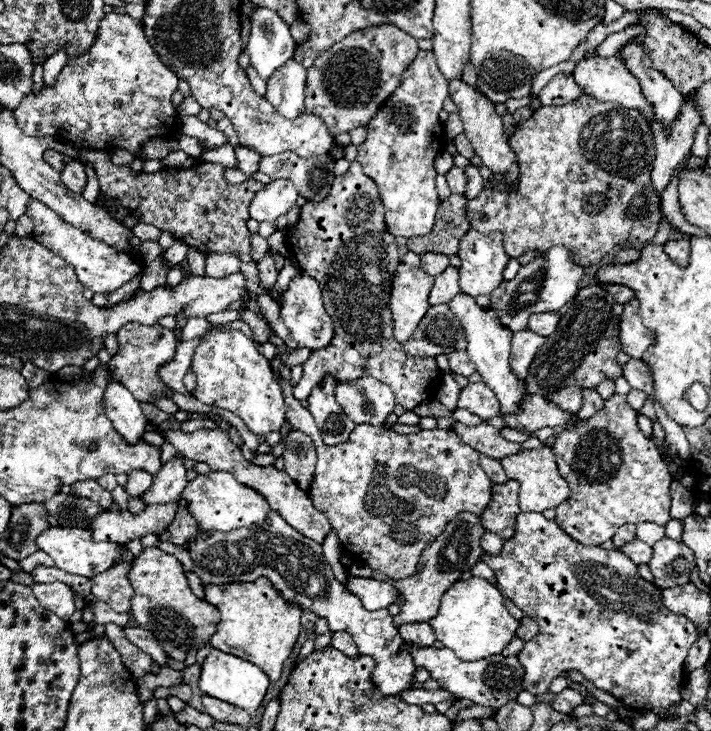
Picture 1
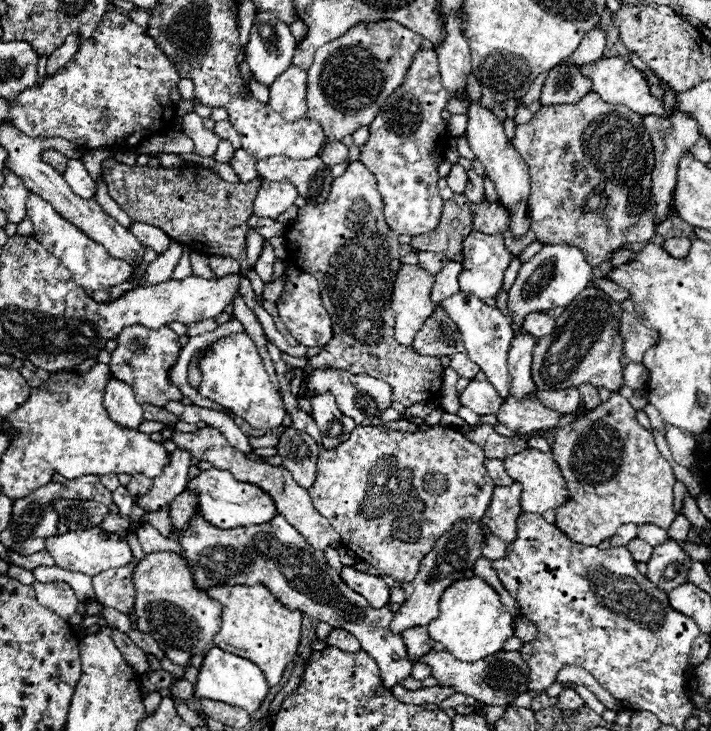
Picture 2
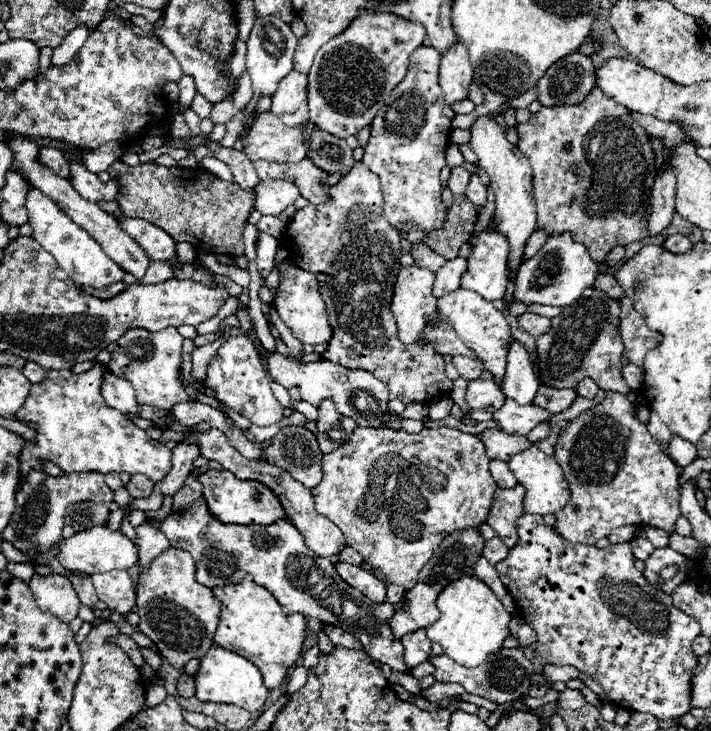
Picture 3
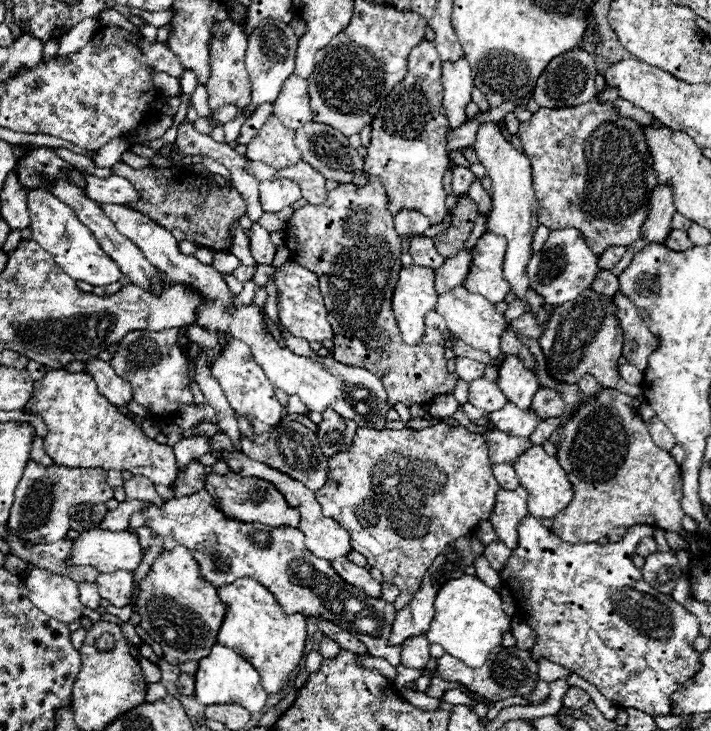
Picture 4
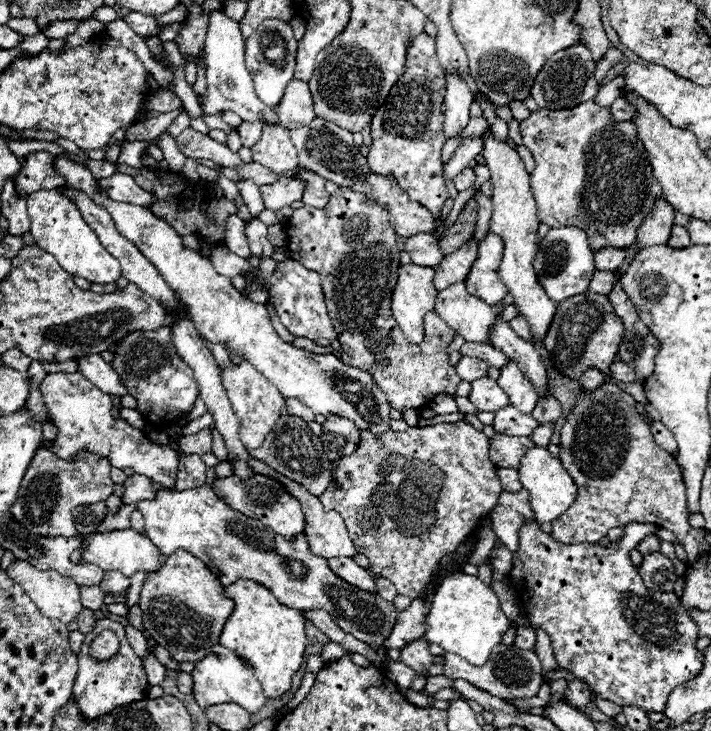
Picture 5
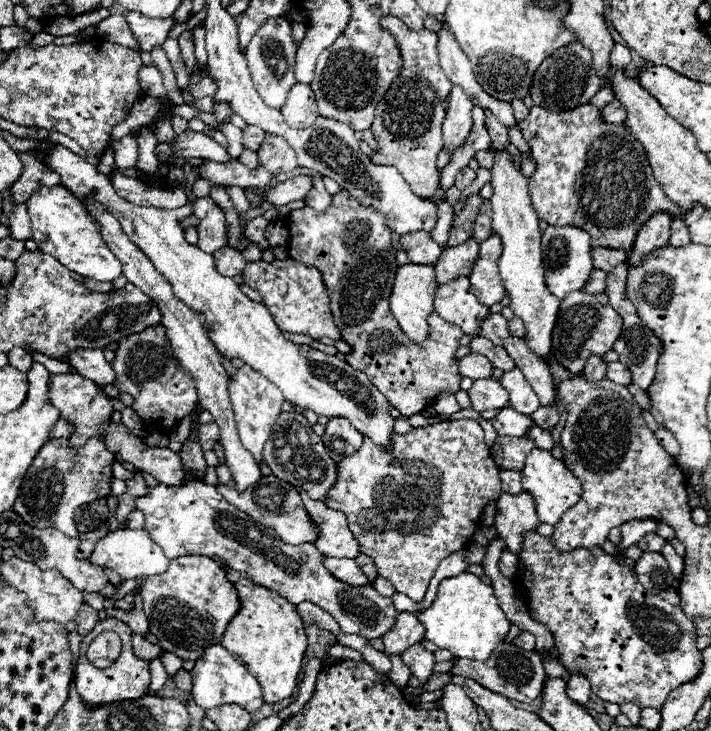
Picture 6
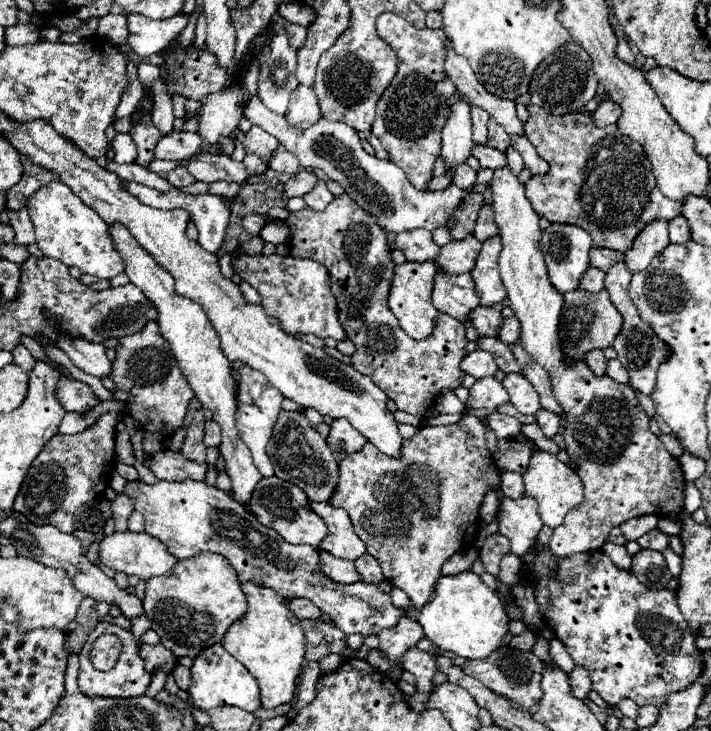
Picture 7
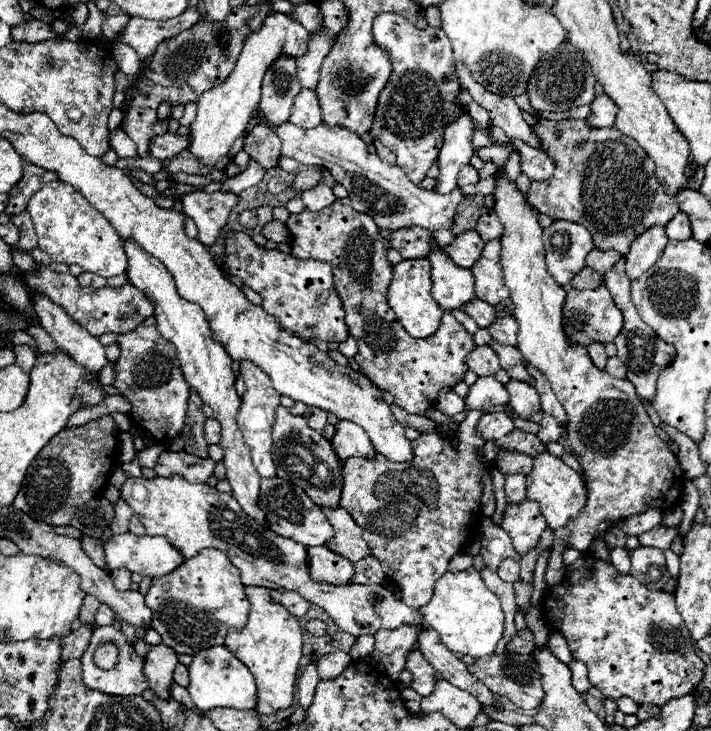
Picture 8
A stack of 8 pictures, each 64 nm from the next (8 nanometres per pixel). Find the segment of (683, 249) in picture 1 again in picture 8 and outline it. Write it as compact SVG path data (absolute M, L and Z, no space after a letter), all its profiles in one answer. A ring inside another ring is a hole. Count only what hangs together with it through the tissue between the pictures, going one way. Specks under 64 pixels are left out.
M678 212L668 224L666 224L666 236L668 240L686 240L692 236L690 218L684 212Z

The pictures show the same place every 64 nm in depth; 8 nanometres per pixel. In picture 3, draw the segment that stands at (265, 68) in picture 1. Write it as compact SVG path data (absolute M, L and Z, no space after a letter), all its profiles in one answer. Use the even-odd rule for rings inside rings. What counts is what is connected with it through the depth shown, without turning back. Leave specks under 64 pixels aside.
M264 16L264 18L258 18L254 28L252 28L252 34L248 38L248 54L246 54L246 70L250 74L250 80L252 80L252 90L254 90L254 96L252 100L244 106L244 110L248 114L252 114L256 110L256 104L260 100L260 96L272 96L272 92L278 88L280 80L284 76L288 76L294 68L294 50L296 50L296 42L298 38L294 36L294 32L290 30L290 24L284 24L282 20L274 18L274 16ZM266 28L274 28L280 42L272 42L268 36L266 36Z

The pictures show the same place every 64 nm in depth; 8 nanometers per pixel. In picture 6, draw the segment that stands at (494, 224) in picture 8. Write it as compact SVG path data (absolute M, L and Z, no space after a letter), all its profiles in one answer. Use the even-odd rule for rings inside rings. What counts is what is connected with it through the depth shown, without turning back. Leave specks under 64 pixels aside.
M484 200L482 206L480 206L476 224L474 224L474 234L472 234L472 238L478 240L478 242L482 242L482 240L486 240L490 234L494 234L494 230L492 230L492 206L490 206L488 200Z

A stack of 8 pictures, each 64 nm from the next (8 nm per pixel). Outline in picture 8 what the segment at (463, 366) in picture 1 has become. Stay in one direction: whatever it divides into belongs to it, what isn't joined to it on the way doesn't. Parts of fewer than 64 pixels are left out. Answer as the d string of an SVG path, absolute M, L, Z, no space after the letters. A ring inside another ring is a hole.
M488 344L476 346L466 356L466 364L468 364L468 370L472 370L478 376L494 376L500 370L500 360Z

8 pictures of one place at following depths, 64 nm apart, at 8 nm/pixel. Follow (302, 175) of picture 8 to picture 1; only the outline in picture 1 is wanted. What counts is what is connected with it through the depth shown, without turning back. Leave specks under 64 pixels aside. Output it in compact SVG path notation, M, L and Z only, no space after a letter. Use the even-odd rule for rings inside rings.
M272 180L260 192L256 192L250 204L250 218L258 222L276 222L278 216L286 214L298 198L298 190L290 180Z

